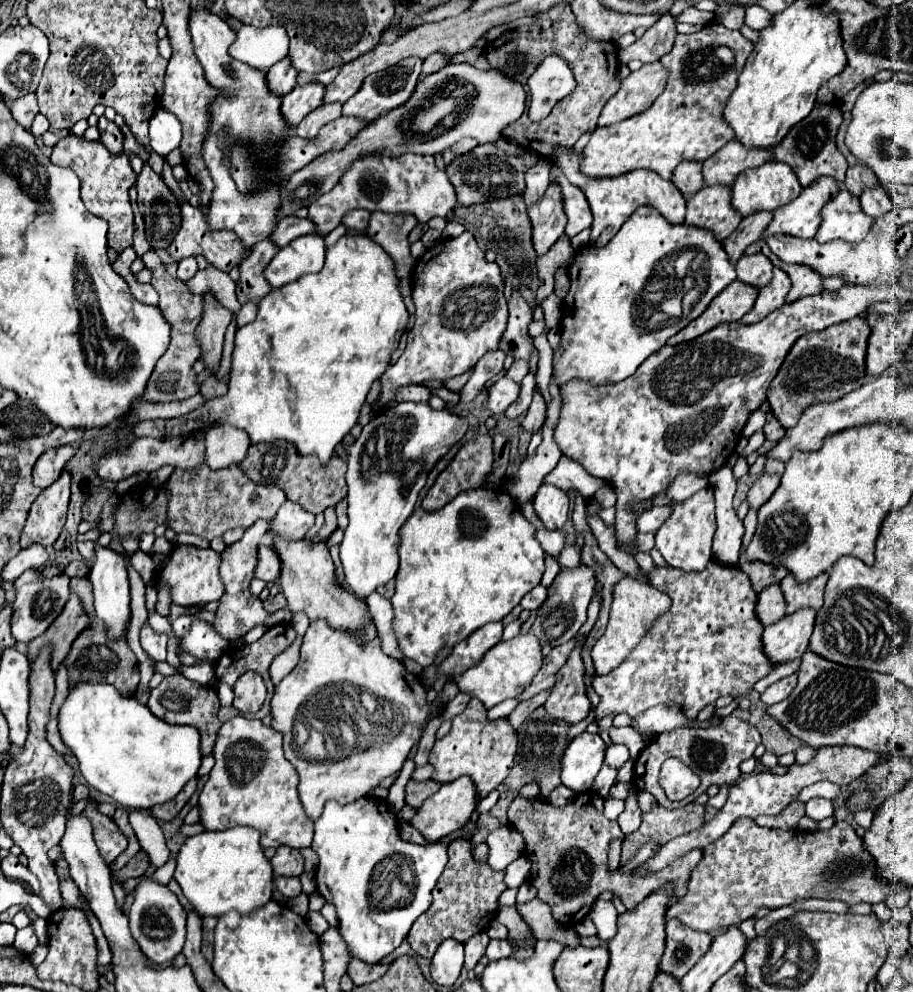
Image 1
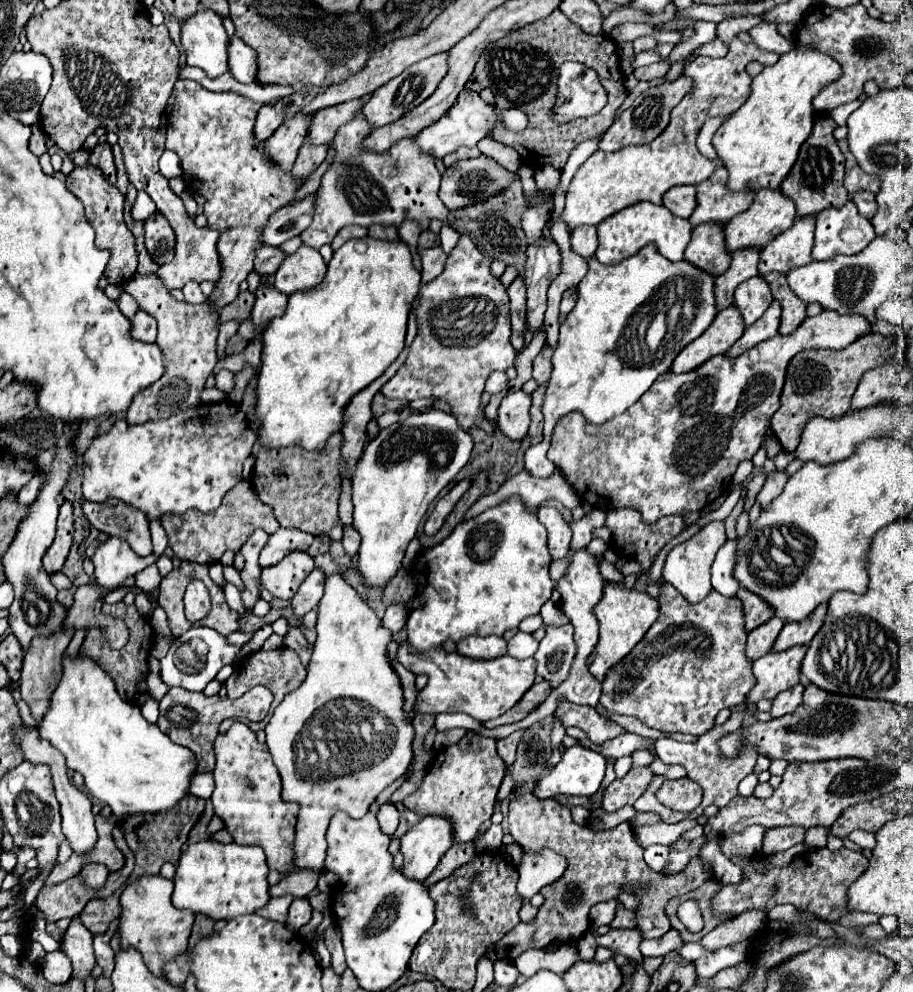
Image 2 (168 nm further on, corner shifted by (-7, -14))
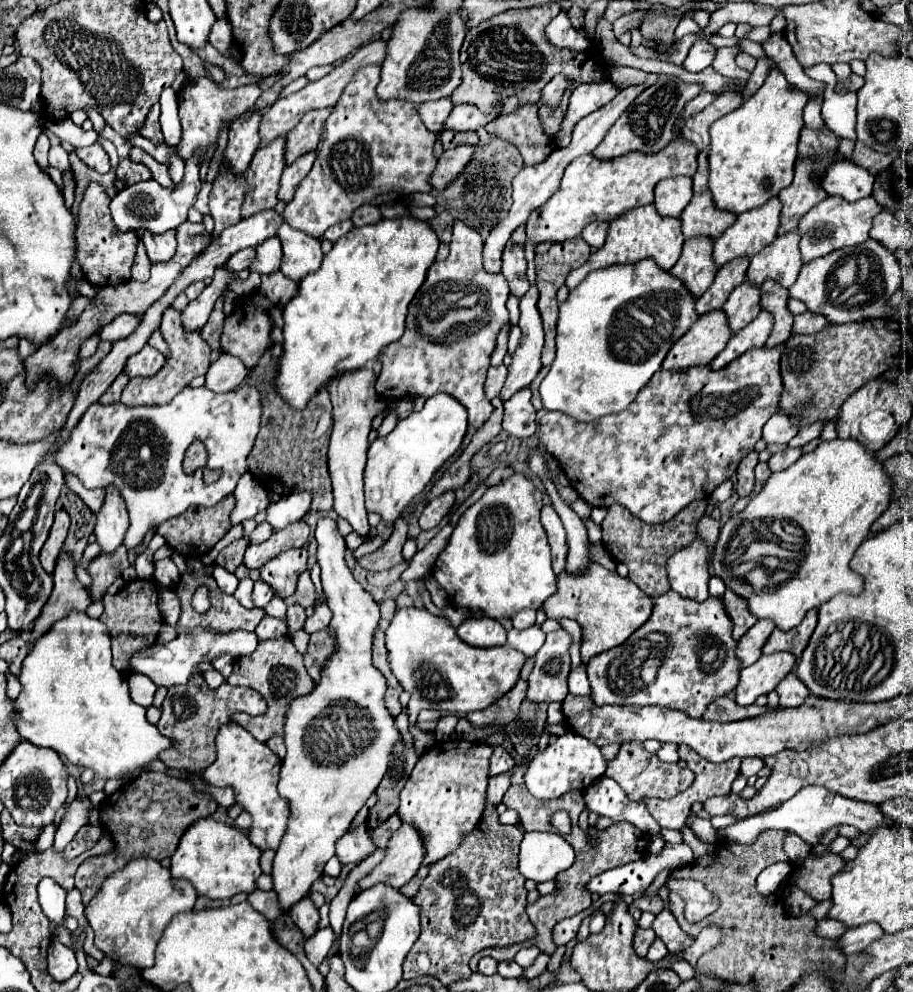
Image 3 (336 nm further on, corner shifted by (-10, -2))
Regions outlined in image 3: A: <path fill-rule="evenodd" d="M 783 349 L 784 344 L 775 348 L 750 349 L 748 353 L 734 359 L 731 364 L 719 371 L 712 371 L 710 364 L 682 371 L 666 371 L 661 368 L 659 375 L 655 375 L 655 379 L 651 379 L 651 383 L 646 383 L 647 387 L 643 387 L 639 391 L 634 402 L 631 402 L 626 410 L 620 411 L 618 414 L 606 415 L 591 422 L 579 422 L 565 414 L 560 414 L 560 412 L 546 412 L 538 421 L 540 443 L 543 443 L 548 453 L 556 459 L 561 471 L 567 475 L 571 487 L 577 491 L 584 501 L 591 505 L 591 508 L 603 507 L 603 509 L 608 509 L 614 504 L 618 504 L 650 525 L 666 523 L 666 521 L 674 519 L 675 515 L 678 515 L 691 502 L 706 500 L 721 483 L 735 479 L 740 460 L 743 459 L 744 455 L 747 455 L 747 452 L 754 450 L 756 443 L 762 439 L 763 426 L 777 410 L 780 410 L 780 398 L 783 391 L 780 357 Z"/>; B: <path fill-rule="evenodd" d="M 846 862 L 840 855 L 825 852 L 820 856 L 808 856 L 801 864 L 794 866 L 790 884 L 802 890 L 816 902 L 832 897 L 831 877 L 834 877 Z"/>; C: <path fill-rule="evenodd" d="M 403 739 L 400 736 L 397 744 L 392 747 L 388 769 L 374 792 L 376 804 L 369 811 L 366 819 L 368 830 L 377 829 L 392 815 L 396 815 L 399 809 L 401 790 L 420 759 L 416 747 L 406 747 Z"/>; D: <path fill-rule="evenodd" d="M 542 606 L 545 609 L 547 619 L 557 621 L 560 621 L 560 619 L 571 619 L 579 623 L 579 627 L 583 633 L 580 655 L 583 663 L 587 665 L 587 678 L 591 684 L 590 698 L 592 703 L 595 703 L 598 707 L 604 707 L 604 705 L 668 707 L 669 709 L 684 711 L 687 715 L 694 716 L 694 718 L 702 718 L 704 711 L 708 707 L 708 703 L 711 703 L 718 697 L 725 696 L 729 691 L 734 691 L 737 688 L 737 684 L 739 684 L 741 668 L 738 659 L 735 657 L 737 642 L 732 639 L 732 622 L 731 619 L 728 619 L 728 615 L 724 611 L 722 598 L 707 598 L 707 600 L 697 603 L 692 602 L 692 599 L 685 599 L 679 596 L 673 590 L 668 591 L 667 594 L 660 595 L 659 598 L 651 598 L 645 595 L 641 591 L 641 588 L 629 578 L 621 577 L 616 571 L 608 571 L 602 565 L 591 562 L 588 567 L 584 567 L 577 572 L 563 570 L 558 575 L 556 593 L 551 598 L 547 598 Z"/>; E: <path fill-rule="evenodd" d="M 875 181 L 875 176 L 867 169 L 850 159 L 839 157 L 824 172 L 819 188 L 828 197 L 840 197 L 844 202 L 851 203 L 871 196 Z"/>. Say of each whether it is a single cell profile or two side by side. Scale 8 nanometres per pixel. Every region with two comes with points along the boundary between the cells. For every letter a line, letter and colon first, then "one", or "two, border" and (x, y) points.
A: one
B: one
C: one
D: two, border (654, 598), (649, 617), (638, 629), (617, 646), (612, 646), (593, 655), (586, 664)
E: one

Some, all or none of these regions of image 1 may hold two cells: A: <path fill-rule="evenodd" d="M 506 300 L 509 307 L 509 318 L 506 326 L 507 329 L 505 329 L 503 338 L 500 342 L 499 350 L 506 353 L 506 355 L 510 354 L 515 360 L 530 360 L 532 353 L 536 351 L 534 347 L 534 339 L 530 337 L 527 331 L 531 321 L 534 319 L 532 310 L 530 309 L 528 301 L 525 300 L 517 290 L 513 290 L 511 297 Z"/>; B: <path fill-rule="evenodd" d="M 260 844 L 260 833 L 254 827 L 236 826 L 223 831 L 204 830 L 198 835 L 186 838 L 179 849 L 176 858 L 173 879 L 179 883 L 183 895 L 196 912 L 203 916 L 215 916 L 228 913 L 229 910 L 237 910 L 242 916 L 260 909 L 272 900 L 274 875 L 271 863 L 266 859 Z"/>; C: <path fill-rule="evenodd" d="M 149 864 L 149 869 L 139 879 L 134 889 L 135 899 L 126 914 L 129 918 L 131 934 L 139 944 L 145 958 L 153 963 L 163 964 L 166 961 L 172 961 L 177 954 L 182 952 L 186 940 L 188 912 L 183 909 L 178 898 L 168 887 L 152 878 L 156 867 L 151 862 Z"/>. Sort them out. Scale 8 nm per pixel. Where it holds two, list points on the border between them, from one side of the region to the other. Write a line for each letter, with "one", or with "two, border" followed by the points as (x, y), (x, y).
A: one
B: one
C: one

